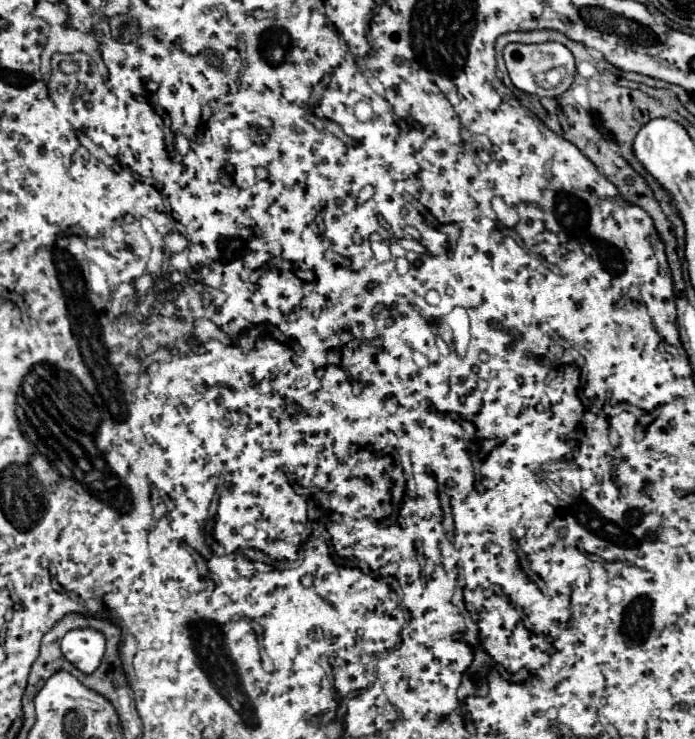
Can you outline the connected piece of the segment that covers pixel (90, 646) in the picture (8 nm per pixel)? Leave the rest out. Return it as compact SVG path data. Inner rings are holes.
M72 629L62 639L64 657L84 673L92 673L104 655L104 633L98 629Z

